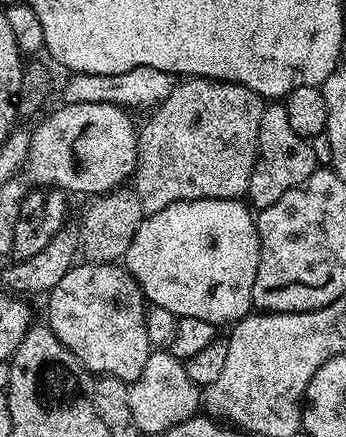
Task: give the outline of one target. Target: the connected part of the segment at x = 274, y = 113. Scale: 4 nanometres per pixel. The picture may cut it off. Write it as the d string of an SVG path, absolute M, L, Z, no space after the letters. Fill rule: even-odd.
M282 103L265 104L262 111L262 123L258 123L258 147L256 148L256 166L252 168L250 183L246 194L253 210L270 207L290 189L298 187L318 168L316 153L309 142L290 127L286 116L286 107Z

